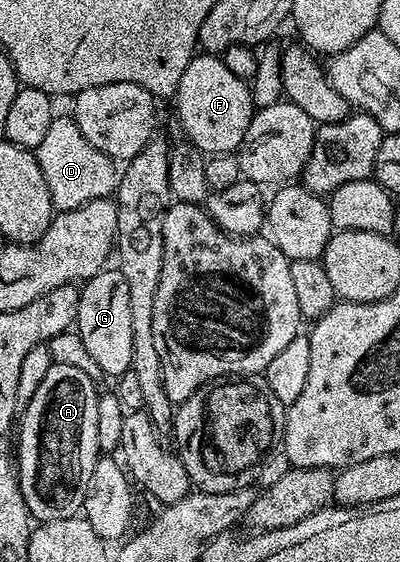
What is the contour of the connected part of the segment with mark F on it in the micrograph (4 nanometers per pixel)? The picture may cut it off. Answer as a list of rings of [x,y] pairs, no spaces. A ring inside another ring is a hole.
[[[198,52],[187,66],[182,67],[182,74],[176,79],[176,86],[178,86],[178,122],[186,133],[183,134],[185,141],[193,144],[206,156],[234,154],[244,140],[244,132],[248,132],[248,124],[253,120],[256,109],[247,79],[235,76],[219,55]]]

